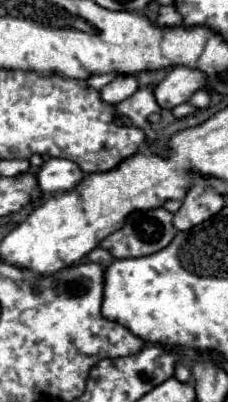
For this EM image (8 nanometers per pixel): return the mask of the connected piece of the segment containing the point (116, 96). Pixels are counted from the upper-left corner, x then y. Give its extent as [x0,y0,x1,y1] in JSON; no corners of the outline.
[101,75,139,105]

